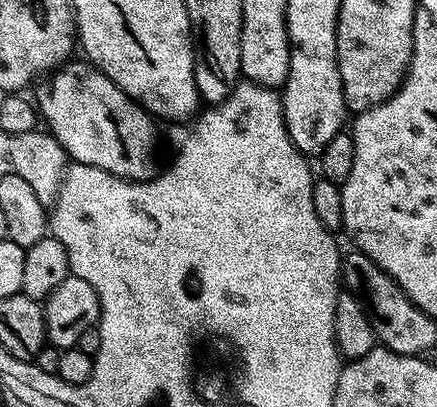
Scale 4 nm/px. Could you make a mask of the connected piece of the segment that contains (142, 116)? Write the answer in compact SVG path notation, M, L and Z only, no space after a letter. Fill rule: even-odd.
M66 63L56 69L40 85L41 93L35 96L40 119L46 124L44 127L61 144L70 161L87 166L99 166L99 170L107 170L107 174L115 174L119 179L130 182L153 179L159 171L157 128L153 125L156 124L154 117L135 103L126 92L119 90L119 86L115 86L115 82L111 82L111 78L107 78L107 74L100 72L92 63L73 63Z

